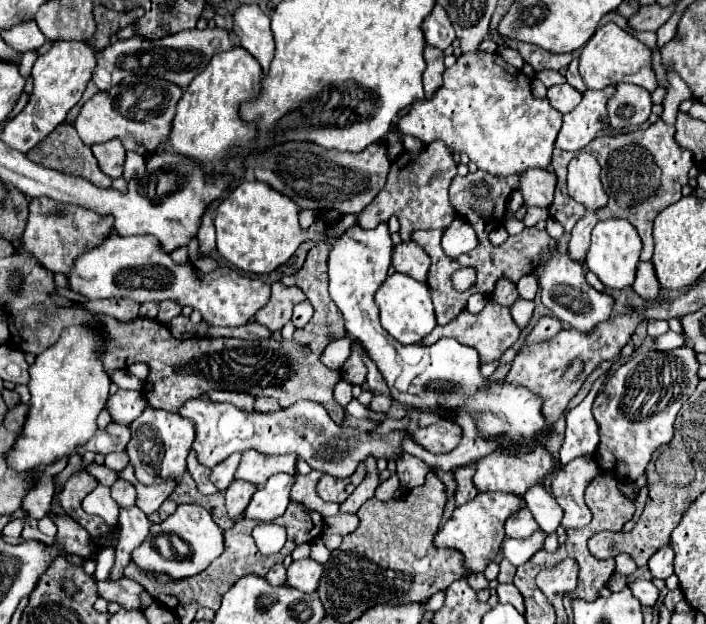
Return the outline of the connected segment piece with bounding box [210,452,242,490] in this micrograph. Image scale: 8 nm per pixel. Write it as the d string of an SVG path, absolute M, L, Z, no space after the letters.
M236 452L234 456L228 456L222 464L218 464L218 466L212 468L210 480L216 484L218 490L226 490L226 488L230 486L230 482L234 480L234 474L236 474L236 470L238 470L240 458L242 458L242 454Z

